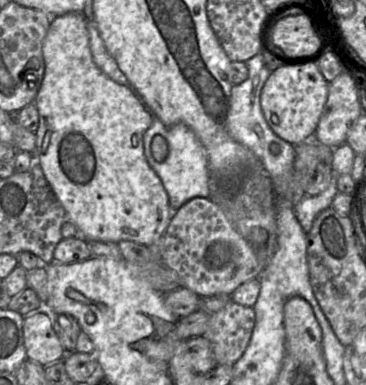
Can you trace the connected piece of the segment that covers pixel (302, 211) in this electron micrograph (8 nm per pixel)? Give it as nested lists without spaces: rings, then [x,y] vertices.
[[[332,169],[332,178],[329,186],[316,196],[306,195],[294,206],[295,216],[303,231],[307,234],[313,224],[315,217],[324,209],[331,206],[337,190],[337,179],[339,175]]]

